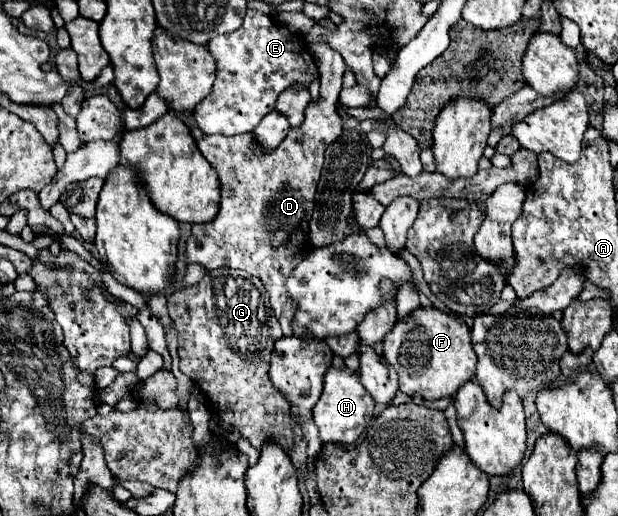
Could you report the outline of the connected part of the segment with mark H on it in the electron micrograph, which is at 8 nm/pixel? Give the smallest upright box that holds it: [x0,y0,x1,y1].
[312,367,374,445]

